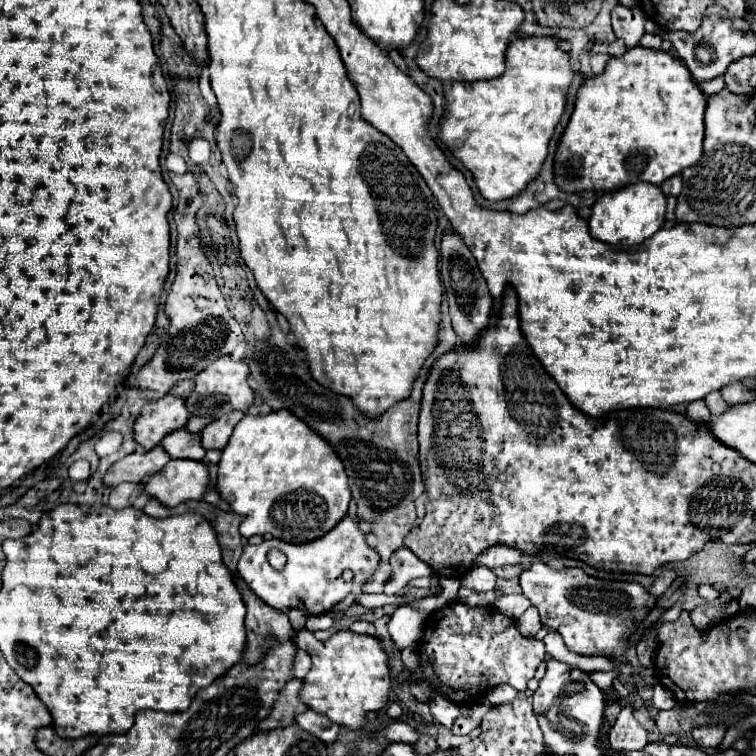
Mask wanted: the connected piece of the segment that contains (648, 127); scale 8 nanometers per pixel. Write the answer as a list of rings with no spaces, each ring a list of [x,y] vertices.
[[[633,47],[621,57],[611,57],[601,75],[589,77],[577,91],[571,119],[559,139],[553,159],[555,185],[565,193],[613,191],[629,183],[645,181],[661,185],[665,179],[695,165],[703,151],[703,113],[707,99],[693,81],[683,61],[665,51]]]

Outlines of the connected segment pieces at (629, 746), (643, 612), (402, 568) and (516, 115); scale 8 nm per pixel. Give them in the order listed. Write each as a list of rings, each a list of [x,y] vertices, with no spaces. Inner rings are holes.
[[[633,701],[623,705],[609,737],[613,739],[613,743],[611,743],[613,747],[619,749],[619,745],[621,745],[621,751],[635,751],[635,749],[641,751],[649,743],[647,731],[633,717]],[[619,739],[621,739],[621,743],[619,743]]]
[[[533,561],[531,567],[519,575],[519,585],[529,601],[537,607],[541,623],[561,633],[565,645],[579,655],[623,655],[629,639],[625,637],[639,617],[647,617],[647,605],[655,599],[639,583],[625,581],[601,581],[589,577],[581,569],[549,569],[541,561]]]
[[[407,547],[399,549],[391,557],[391,565],[393,565],[393,575],[387,581],[387,585],[385,585],[385,593],[387,595],[395,595],[411,579],[417,579],[421,575],[433,575],[433,571],[419,557],[413,557],[413,553]]]
[[[517,37],[507,47],[503,75],[487,81],[451,83],[451,87],[445,89],[445,115],[439,125],[439,139],[473,173],[475,185],[483,199],[511,199],[539,175],[539,169],[547,157],[553,129],[563,115],[565,93],[571,85],[571,79],[573,69],[569,65],[569,53],[561,51],[555,39]]]

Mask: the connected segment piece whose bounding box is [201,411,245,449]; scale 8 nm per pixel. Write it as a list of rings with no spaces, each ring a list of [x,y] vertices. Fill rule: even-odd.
[[[229,411],[227,415],[215,419],[201,431],[201,445],[205,449],[223,449],[233,433],[233,427],[245,417],[243,411]]]

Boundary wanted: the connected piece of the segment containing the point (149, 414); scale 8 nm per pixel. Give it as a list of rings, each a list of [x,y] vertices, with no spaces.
[[[165,395],[157,401],[147,403],[133,425],[135,443],[145,451],[153,449],[161,443],[161,439],[181,427],[185,427],[189,413],[181,397]]]

